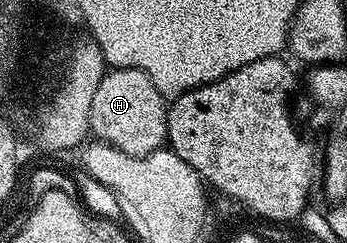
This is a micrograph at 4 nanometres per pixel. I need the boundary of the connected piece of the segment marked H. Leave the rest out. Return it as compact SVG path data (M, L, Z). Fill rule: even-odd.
M138 68L109 69L92 98L89 111L91 135L133 157L144 157L165 145L168 112L165 97L143 71Z

